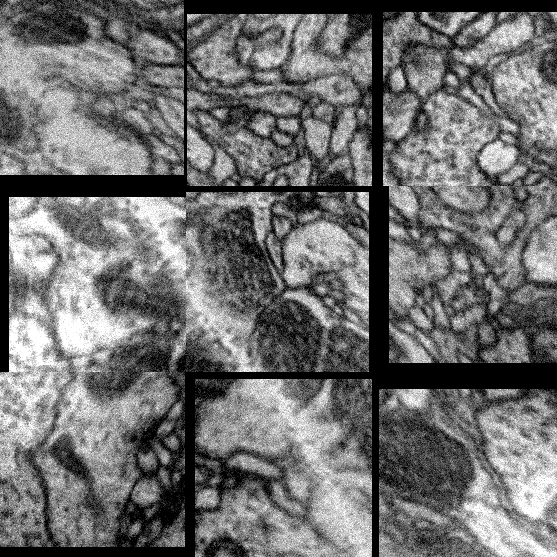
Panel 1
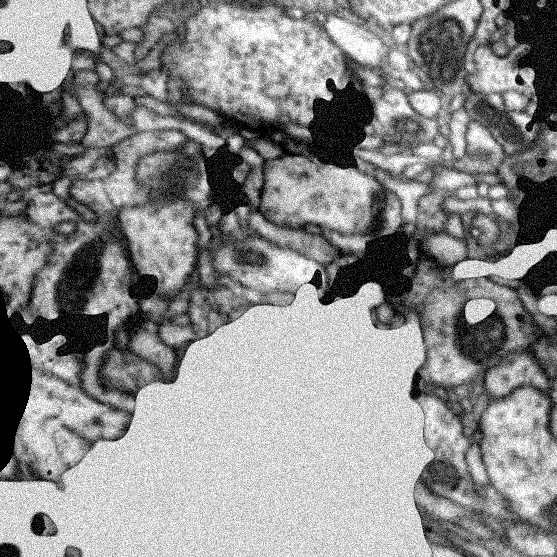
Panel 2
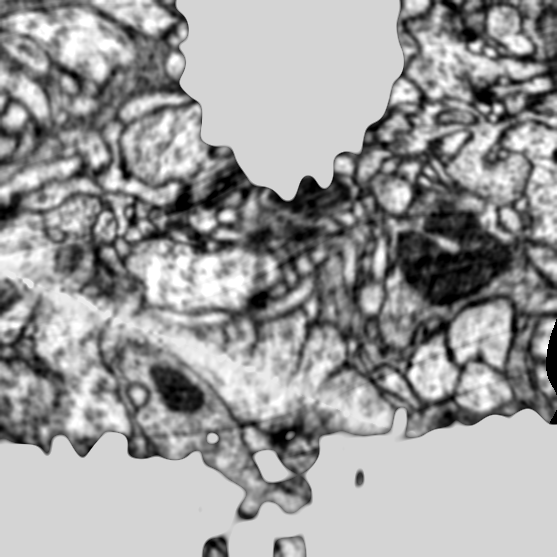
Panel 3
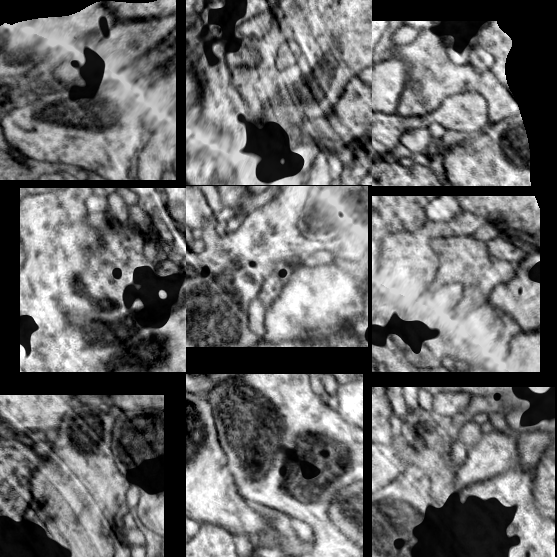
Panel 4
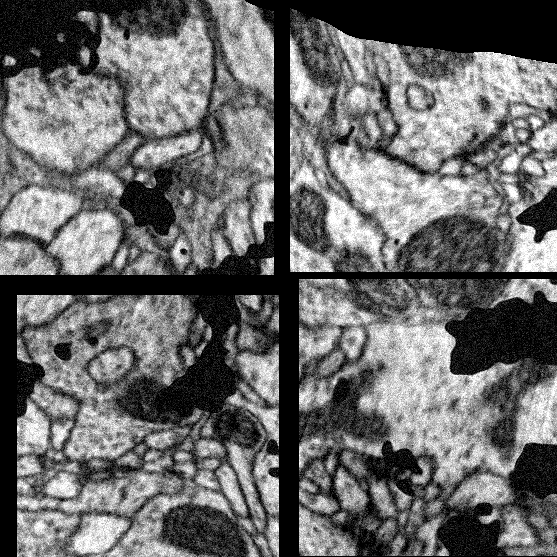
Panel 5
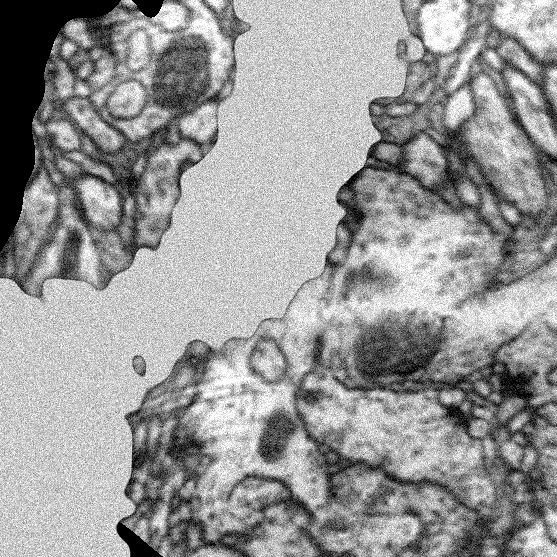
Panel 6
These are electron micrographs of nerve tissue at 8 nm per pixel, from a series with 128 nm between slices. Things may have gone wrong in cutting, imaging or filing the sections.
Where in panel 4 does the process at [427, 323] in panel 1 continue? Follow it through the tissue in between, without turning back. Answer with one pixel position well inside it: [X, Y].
[395, 391]

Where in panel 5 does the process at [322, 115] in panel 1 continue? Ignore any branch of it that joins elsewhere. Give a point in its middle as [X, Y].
[206, 478]

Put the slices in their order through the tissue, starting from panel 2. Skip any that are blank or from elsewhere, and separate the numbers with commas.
2, 3, 6, 5, 4, 1

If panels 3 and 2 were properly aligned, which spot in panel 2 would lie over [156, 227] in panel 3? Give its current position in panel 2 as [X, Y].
[277, 142]

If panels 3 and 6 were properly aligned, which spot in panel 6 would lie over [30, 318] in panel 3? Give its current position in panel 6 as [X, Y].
[309, 442]

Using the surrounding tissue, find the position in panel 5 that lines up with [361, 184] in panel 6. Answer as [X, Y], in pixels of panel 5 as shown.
[303, 335]

